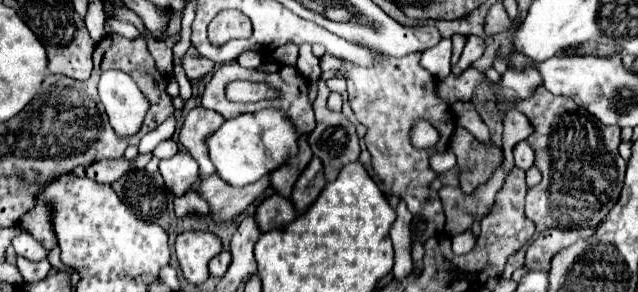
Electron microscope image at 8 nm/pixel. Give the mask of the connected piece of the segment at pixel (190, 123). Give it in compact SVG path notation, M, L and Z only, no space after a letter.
M199 106L199 108L191 110L191 112L187 112L185 122L183 122L183 126L181 126L181 134L179 134L181 144L183 144L183 146L189 150L189 154L197 160L201 178L215 172L215 168L213 168L213 164L211 164L211 160L209 160L209 156L207 156L207 152L205 152L203 140L205 140L209 134L213 134L213 132L221 126L221 122L223 122L223 116L221 116L221 114Z

